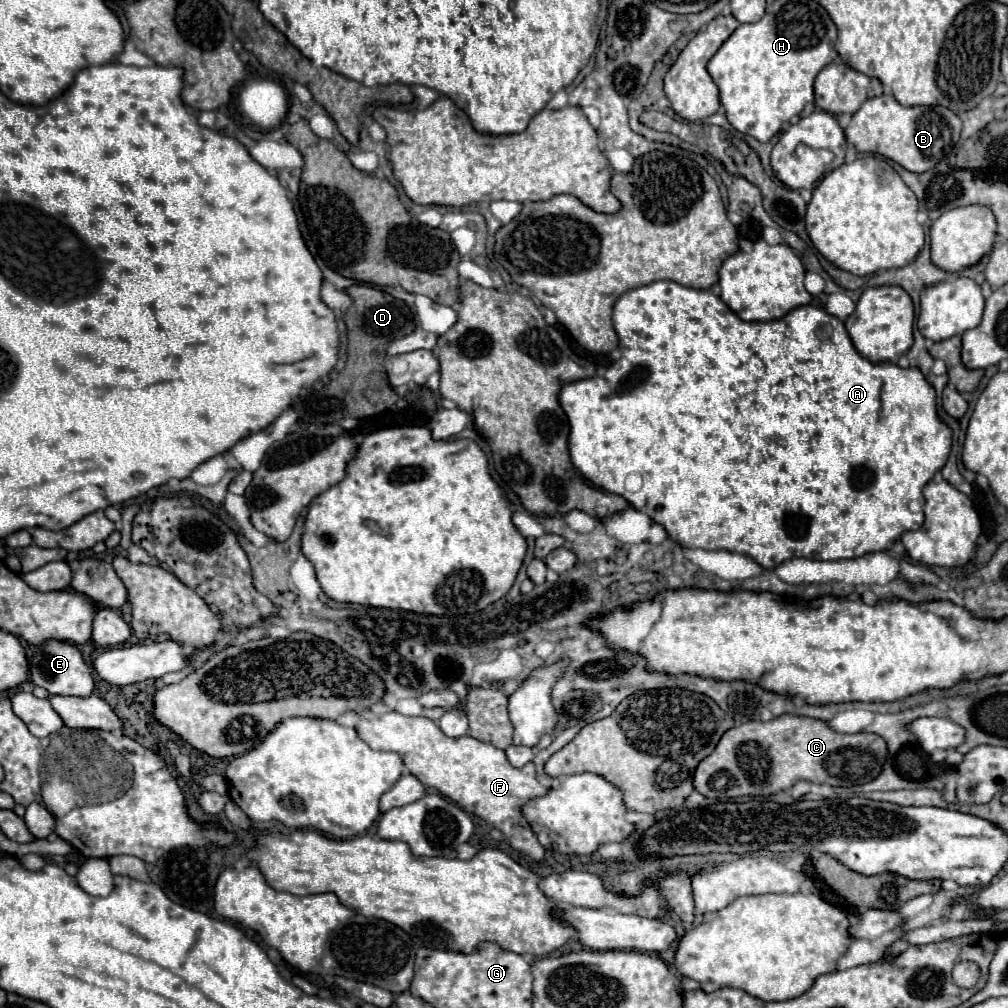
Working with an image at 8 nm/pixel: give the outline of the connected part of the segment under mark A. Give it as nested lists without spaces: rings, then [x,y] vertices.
[[[656,281],[656,283],[650,283],[650,285],[644,285],[644,287],[638,287],[638,289],[632,289],[628,293],[624,293],[616,305],[614,305],[614,315],[612,315],[612,323],[614,323],[614,329],[620,337],[620,351],[622,351],[622,359],[618,359],[614,365],[608,367],[606,371],[606,385],[590,385],[592,379],[586,379],[586,381],[574,381],[574,383],[568,383],[564,385],[564,389],[560,391],[560,405],[562,409],[566,411],[568,415],[568,421],[570,421],[570,457],[572,457],[572,463],[576,465],[576,469],[586,477],[590,479],[590,483],[594,487],[602,487],[604,491],[610,491],[610,493],[616,493],[616,495],[622,495],[634,509],[646,513],[648,517],[652,517],[656,523],[664,525],[668,529],[668,535],[670,539],[674,539],[676,543],[684,545],[684,547],[690,547],[690,549],[708,549],[708,551],[716,551],[716,549],[724,549],[724,551],[732,551],[732,553],[744,553],[744,555],[750,555],[756,563],[760,563],[764,569],[774,569],[778,567],[780,563],[788,561],[788,559],[798,559],[798,557],[804,557],[804,559],[814,559],[814,561],[836,561],[836,559],[854,559],[854,557],[860,557],[860,555],[866,555],[866,553],[874,553],[874,551],[888,551],[892,549],[892,545],[902,537],[902,533],[906,531],[912,531],[912,529],[920,529],[922,523],[924,523],[924,513],[922,513],[922,505],[924,505],[924,495],[922,495],[922,489],[926,487],[926,483],[930,483],[934,479],[934,475],[946,465],[948,461],[948,455],[950,455],[950,449],[952,449],[952,429],[938,417],[938,409],[936,409],[936,391],[934,387],[926,381],[926,377],[922,375],[922,371],[918,367],[908,367],[908,369],[902,369],[898,367],[896,363],[872,363],[870,359],[862,357],[850,337],[848,337],[848,331],[844,327],[844,323],[830,315],[824,307],[816,307],[816,305],[806,305],[806,307],[798,307],[794,311],[790,311],[786,317],[782,319],[776,319],[776,321],[742,321],[734,311],[728,309],[728,305],[716,297],[714,293],[710,291],[698,291],[698,289],[692,289],[692,287],[684,287],[680,283],[674,283],[674,281]]]

